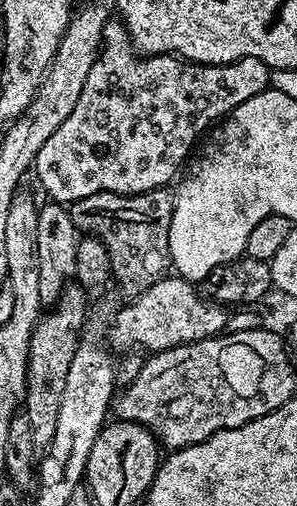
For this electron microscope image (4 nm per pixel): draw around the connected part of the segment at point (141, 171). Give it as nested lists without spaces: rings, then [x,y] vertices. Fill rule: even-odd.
[[[109,23],[105,26],[104,44],[101,46],[97,61],[94,63],[94,66],[91,67],[91,71],[88,72],[87,83],[84,84],[83,91],[80,92],[79,101],[75,107],[72,108],[71,115],[68,115],[67,119],[63,120],[59,129],[55,131],[55,133],[47,139],[47,143],[44,143],[43,147],[39,149],[35,164],[37,181],[45,188],[45,193],[47,195],[45,197],[52,199],[54,202],[72,203],[84,197],[95,195],[96,193],[132,195],[135,193],[146,193],[152,189],[160,189],[168,186],[170,184],[168,181],[171,180],[173,176],[176,178],[178,174],[182,172],[187,158],[194,152],[195,146],[198,144],[197,136],[199,136],[201,132],[204,134],[210,126],[220,122],[232,109],[239,107],[239,103],[251,99],[251,95],[259,95],[265,89],[270,88],[271,85],[271,70],[269,66],[264,65],[257,57],[244,57],[238,61],[231,62],[230,65],[195,65],[191,61],[186,61],[168,53],[138,55],[132,48],[126,47],[126,49],[121,49],[121,41],[123,41],[123,43],[129,41],[129,32],[125,30],[124,24],[117,23],[117,25],[114,25],[114,23]]]

